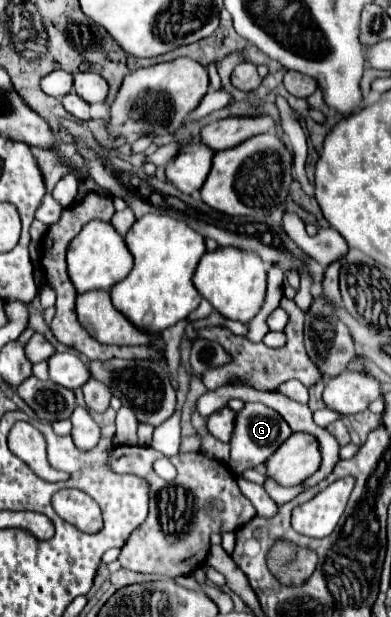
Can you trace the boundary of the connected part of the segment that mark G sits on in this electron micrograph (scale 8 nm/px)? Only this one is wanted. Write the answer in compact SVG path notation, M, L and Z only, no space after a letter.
M245 402L245 406L235 416L235 432L231 434L229 468L233 468L235 474L241 474L247 468L263 464L289 436L291 436L289 424L273 408L261 402Z

